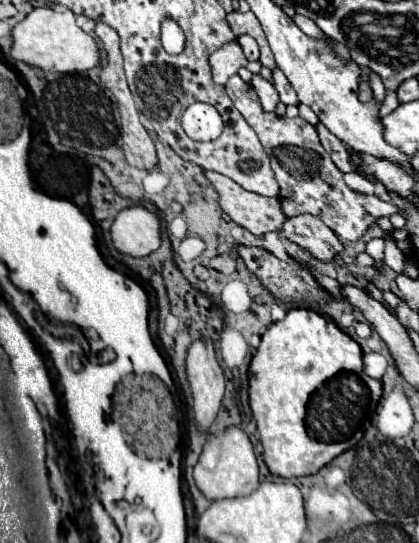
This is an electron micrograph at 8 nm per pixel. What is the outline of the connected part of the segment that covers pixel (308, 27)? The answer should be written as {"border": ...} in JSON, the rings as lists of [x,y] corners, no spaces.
{"border":[[[293,16],[293,20],[295,20],[295,24],[297,24],[305,34],[315,36],[315,38],[321,38],[321,36],[323,36],[323,32],[315,26],[315,22],[313,22],[311,18],[307,18],[307,16]]]}

